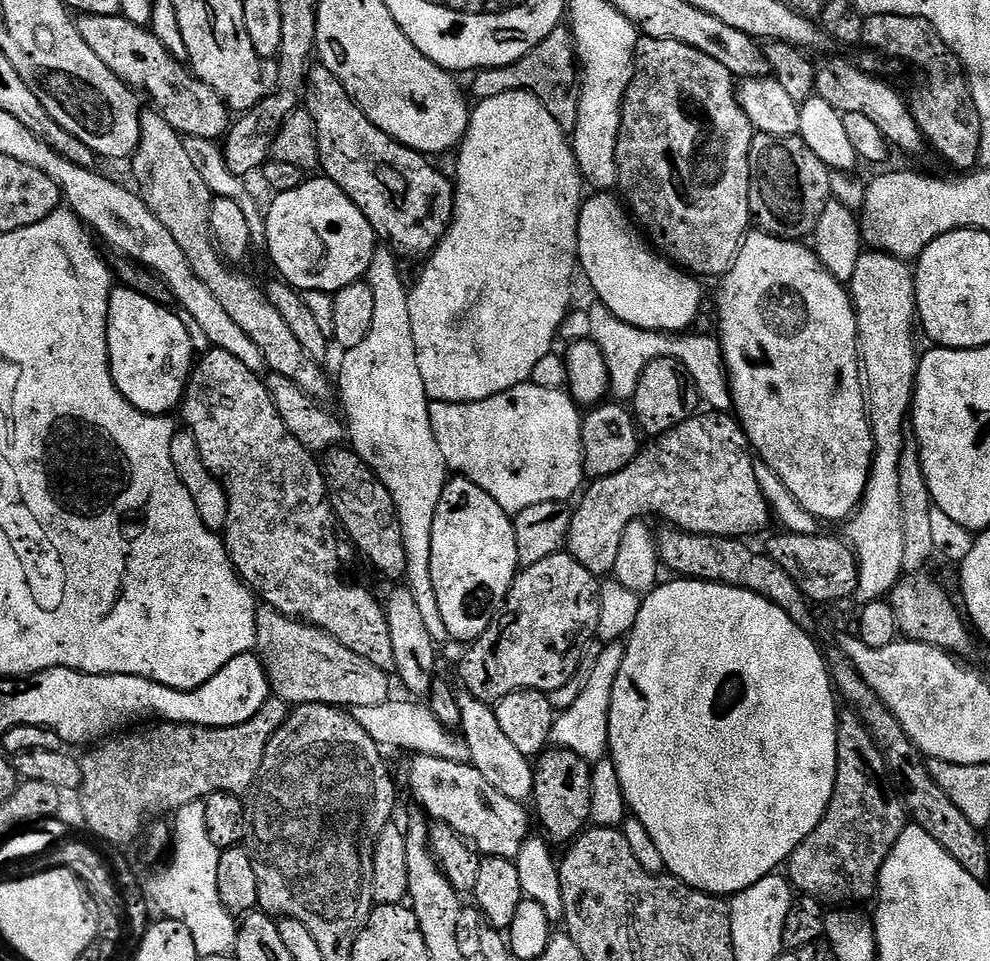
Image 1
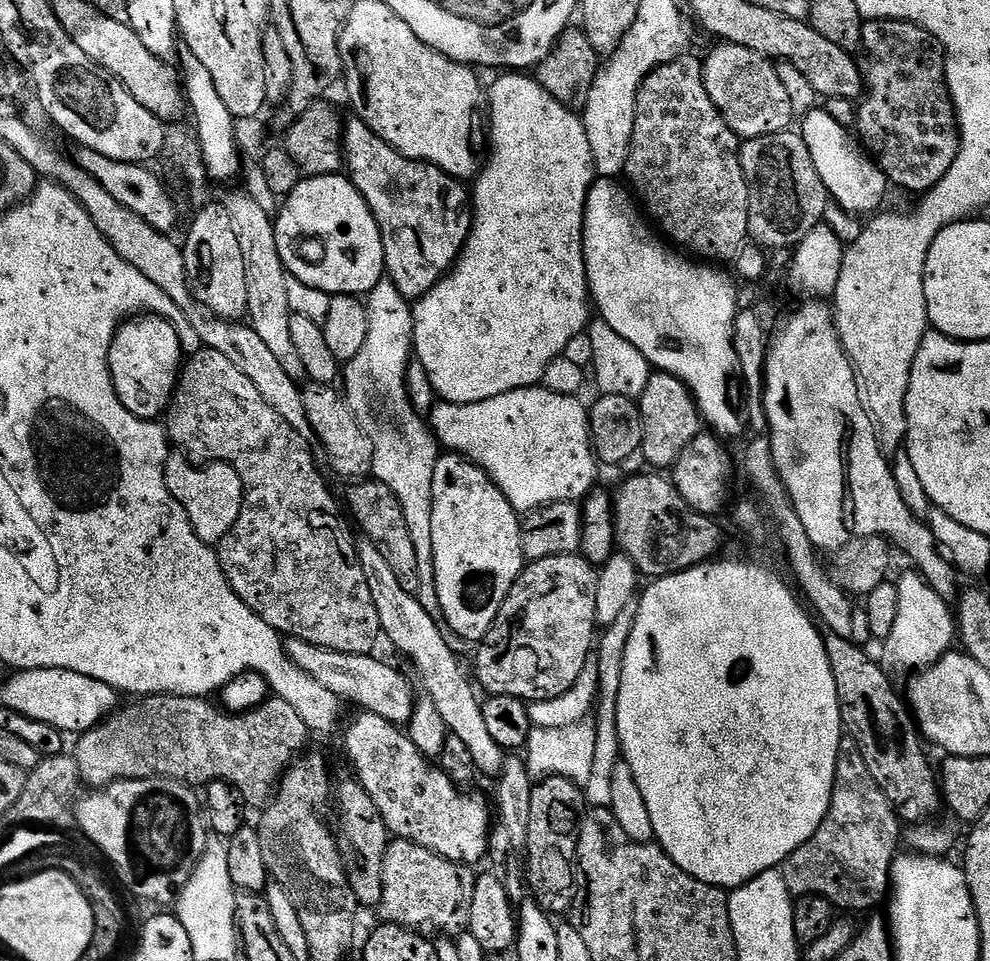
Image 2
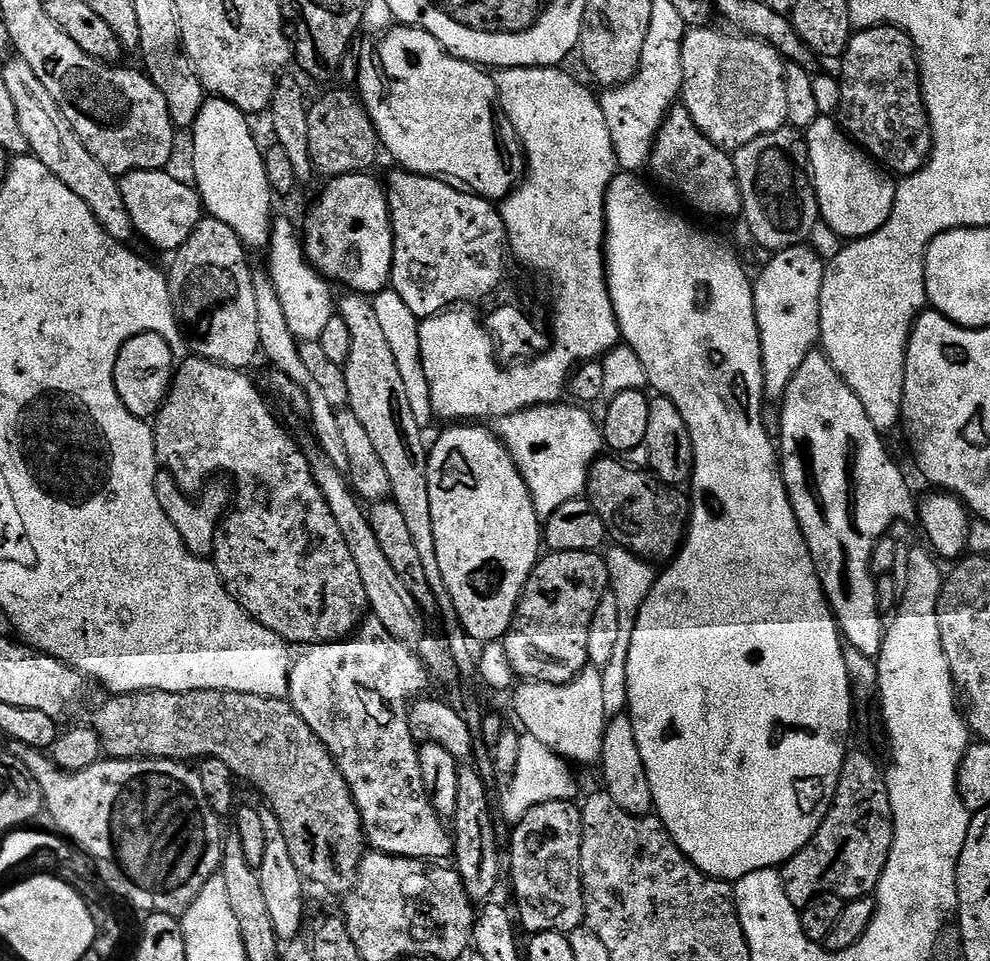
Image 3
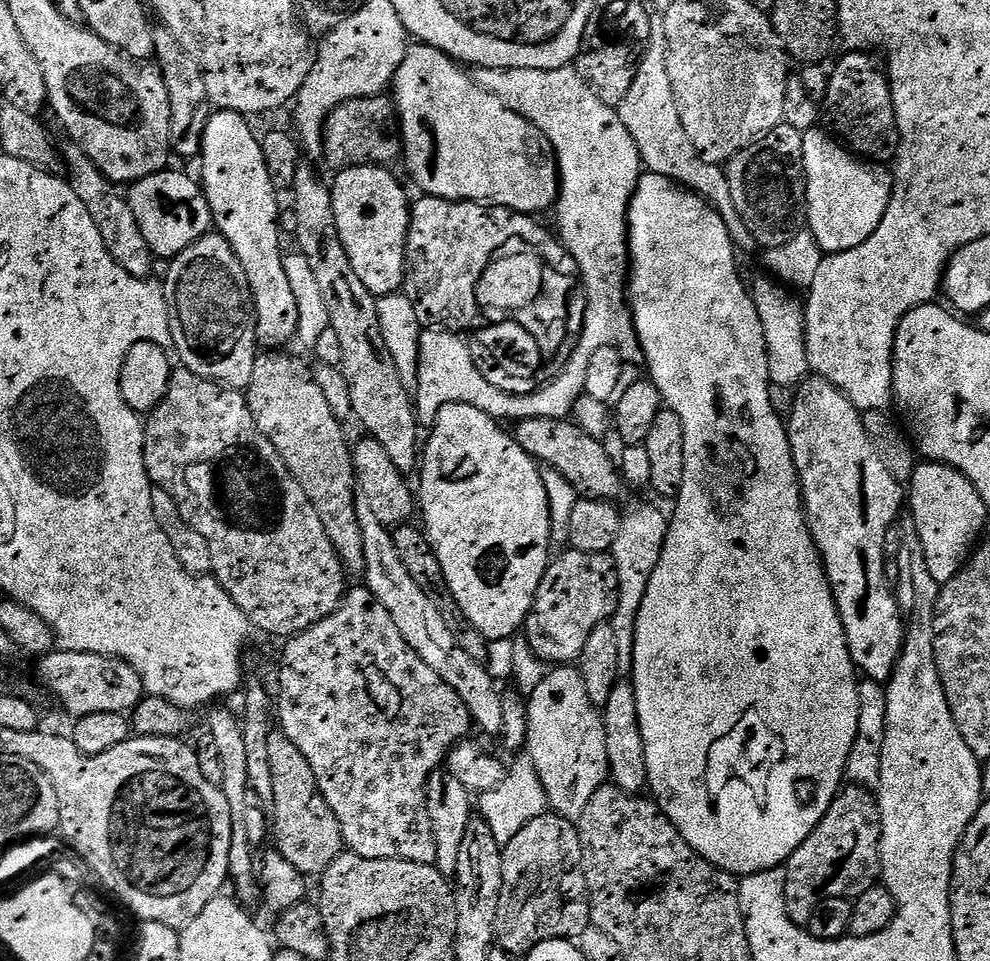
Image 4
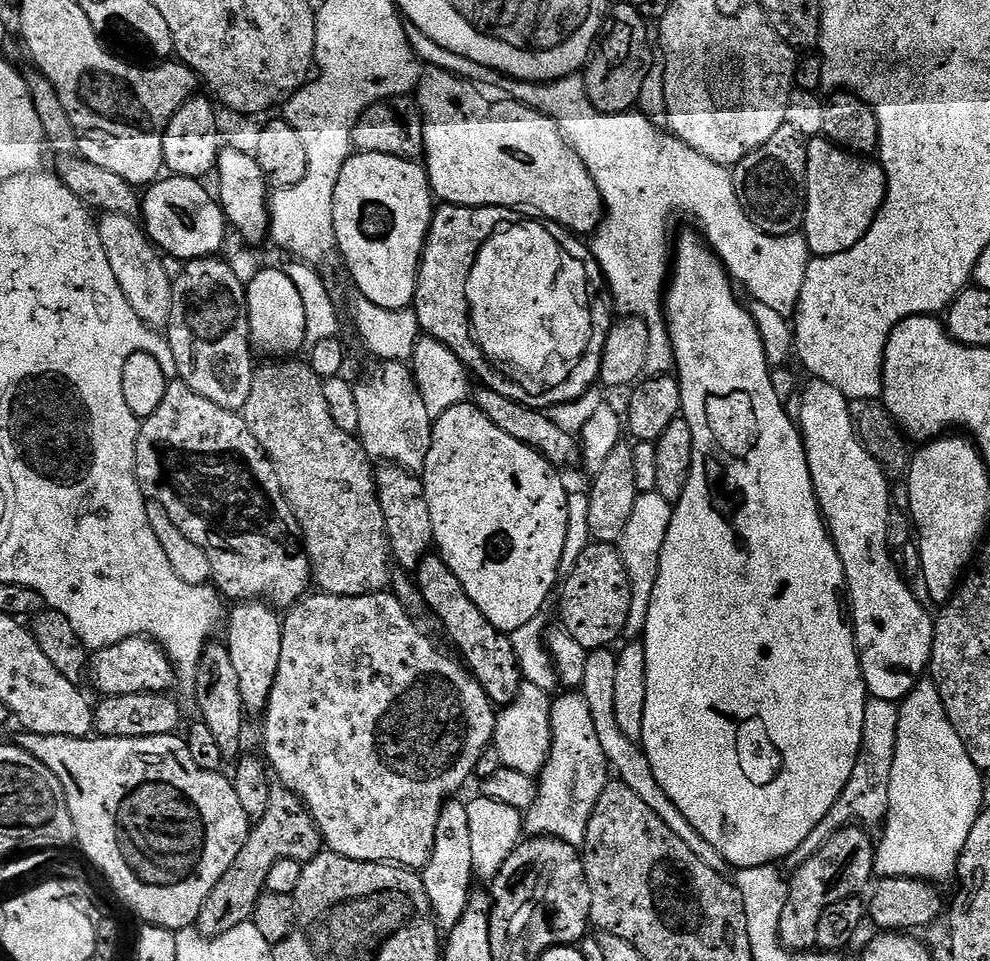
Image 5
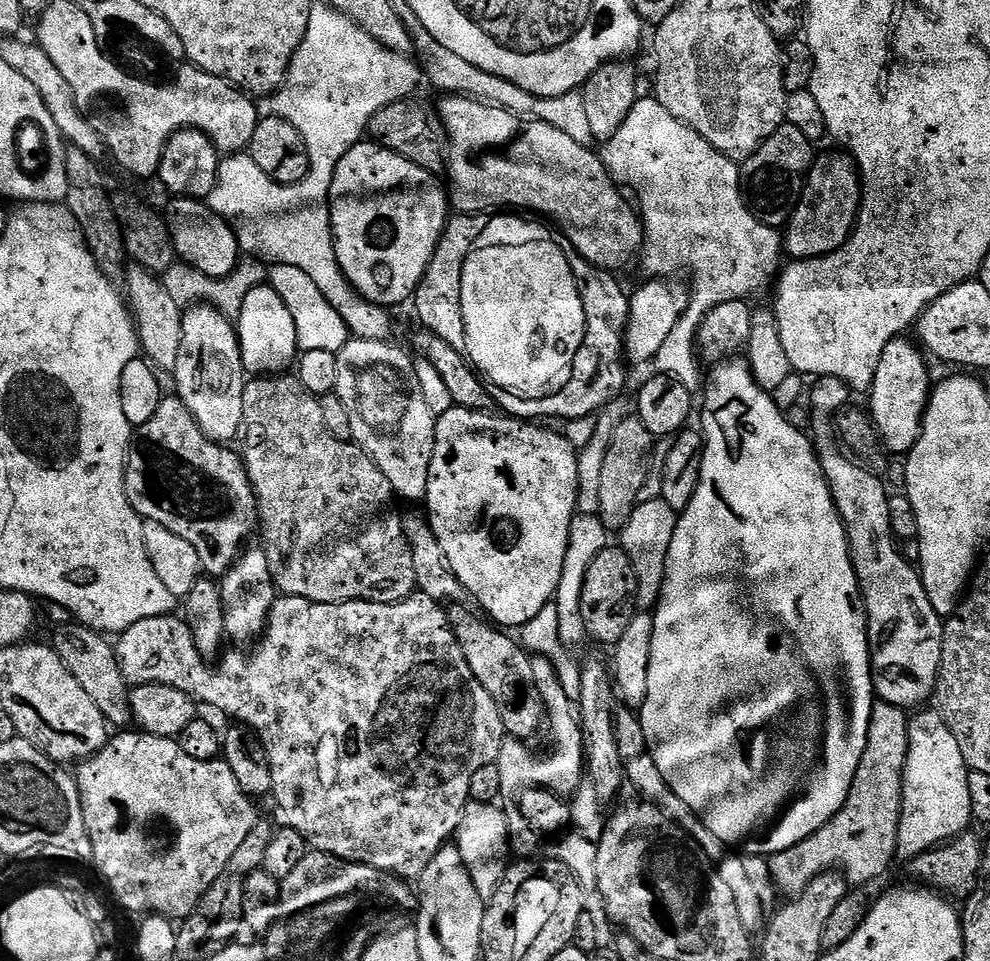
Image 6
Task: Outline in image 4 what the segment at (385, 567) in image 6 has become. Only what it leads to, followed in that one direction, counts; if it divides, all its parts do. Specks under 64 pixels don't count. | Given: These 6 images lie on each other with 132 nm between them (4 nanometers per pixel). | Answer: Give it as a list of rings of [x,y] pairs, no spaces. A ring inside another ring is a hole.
[[[268,350],[257,355],[254,362],[254,374],[250,374],[250,382],[246,389],[250,414],[254,414],[254,422],[258,422],[258,430],[270,438],[274,450],[286,462],[290,474],[306,490],[306,498],[318,510],[318,518],[322,518],[322,526],[326,526],[326,534],[330,534],[330,542],[334,542],[334,550],[338,550],[340,560],[349,573],[363,573],[366,554],[362,550],[362,532],[358,526],[356,513],[356,471],[352,465],[352,449],[350,440],[344,437],[345,425],[334,418],[334,410],[323,396],[318,382],[314,382],[312,368],[304,360],[291,356],[288,350]]]

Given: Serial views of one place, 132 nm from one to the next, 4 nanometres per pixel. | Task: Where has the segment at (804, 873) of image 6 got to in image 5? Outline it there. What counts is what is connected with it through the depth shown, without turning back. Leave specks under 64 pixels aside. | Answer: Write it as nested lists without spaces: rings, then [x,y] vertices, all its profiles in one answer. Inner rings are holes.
[[[869,699],[866,705],[866,714],[862,718],[862,746],[858,750],[858,762],[854,762],[854,774],[850,782],[846,782],[846,790],[830,806],[830,814],[810,830],[810,838],[798,846],[788,856],[787,867],[794,870],[806,862],[823,844],[827,842],[835,832],[843,828],[863,826],[872,830],[872,827],[883,825],[888,807],[890,806],[890,770],[894,770],[894,746],[898,742],[898,718],[900,717],[899,707],[891,700]]]

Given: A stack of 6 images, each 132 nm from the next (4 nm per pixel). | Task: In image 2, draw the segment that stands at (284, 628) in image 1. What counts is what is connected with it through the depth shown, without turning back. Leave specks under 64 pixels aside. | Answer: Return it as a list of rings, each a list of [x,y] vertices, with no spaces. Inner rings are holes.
[[[289,639],[286,647],[288,656],[298,667],[314,678],[314,682],[322,682],[322,686],[326,686],[330,694],[340,697],[341,701],[358,704],[359,709],[378,714],[378,718],[386,718],[386,722],[397,726],[406,726],[410,722],[417,693],[412,693],[411,682],[398,669],[376,660],[375,655],[342,654],[294,639]]]

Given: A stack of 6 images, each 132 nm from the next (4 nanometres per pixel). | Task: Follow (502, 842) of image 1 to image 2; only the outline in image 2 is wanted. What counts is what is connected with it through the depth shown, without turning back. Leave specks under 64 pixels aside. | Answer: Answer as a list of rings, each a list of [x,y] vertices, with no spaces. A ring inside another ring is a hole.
[[[364,710],[361,711],[359,715],[361,716],[358,717],[357,720],[354,721],[344,732],[344,748],[348,751],[349,762],[356,767],[356,772],[354,772],[355,779],[360,781],[360,785],[364,787],[366,794],[370,794],[370,798],[374,798],[374,806],[378,806],[378,814],[382,814],[382,818],[386,822],[389,833],[391,833],[393,837],[414,842],[418,846],[422,846],[426,850],[430,850],[434,854],[438,854],[442,858],[446,858],[455,864],[476,866],[476,863],[478,863],[480,859],[483,858],[484,860],[485,857],[489,855],[488,840],[494,827],[493,813],[492,816],[488,813],[488,806],[490,810],[490,804],[487,804],[484,800],[479,800],[476,796],[467,796],[467,794],[464,793],[467,791],[465,791],[461,785],[455,784],[455,782],[444,773],[443,768],[433,763],[429,757],[423,756],[418,750],[418,746],[414,746],[414,742],[408,736],[407,731],[401,730],[395,724],[386,722],[386,718],[378,718],[378,714],[374,714],[373,712],[367,712]]]

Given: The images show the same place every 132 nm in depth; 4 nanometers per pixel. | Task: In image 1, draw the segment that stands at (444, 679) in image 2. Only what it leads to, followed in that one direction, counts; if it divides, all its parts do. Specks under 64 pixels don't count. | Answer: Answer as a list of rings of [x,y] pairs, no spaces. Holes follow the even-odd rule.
[[[467,694],[461,695],[460,700],[460,728],[462,739],[468,747],[468,760],[478,770],[482,770],[482,778],[494,786],[494,790],[502,790],[506,798],[524,802],[532,795],[534,786],[534,764],[529,757],[524,756],[502,734],[498,720],[495,718],[496,709],[491,704],[485,704],[483,700]]]

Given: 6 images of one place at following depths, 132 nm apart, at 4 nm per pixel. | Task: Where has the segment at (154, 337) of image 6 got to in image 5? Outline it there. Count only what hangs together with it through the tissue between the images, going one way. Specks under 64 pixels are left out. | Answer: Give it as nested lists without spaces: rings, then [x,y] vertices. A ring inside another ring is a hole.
[[[104,214],[99,217],[98,227],[106,259],[110,261],[110,270],[114,270],[114,278],[118,278],[118,286],[122,286],[122,294],[126,294],[126,302],[130,302],[134,314],[142,318],[147,328],[167,329],[173,279],[166,276],[160,249],[133,217]]]

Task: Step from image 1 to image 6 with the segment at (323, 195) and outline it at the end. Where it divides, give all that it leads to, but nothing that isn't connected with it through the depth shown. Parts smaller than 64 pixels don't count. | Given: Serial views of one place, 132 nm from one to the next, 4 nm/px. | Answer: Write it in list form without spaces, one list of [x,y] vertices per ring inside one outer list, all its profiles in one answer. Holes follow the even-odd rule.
[[[375,142],[354,145],[346,158],[338,162],[328,195],[332,237],[336,239],[336,257],[353,288],[372,304],[393,306],[415,297],[416,287],[430,266],[430,258],[434,258],[434,250],[442,238],[450,215],[449,193],[445,185],[443,188],[436,180],[439,179],[433,173],[422,170],[422,166]]]

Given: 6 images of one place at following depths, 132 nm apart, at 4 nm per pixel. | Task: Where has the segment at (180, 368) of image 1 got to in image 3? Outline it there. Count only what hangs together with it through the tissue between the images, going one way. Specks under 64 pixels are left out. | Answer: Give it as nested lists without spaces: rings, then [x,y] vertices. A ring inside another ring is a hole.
[[[159,331],[137,332],[134,338],[130,338],[126,342],[126,346],[122,346],[122,350],[118,354],[118,362],[114,366],[114,386],[118,390],[118,398],[122,398],[126,410],[130,410],[130,414],[134,414],[139,420],[155,417],[164,404],[164,399],[168,396],[168,387],[172,384],[174,375],[172,348],[168,345],[167,338],[160,335]]]

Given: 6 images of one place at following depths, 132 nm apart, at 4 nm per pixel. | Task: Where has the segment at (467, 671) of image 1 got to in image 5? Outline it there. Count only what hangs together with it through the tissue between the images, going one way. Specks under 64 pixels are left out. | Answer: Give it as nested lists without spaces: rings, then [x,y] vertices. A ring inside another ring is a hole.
[[[588,543],[572,572],[563,577],[559,592],[559,623],[580,646],[607,648],[624,636],[626,618],[630,618],[630,578],[617,545]]]

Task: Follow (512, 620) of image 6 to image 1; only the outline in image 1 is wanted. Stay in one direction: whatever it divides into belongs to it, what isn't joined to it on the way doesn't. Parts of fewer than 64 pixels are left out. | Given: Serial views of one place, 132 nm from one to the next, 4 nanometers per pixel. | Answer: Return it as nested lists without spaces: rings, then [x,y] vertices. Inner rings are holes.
[[[456,476],[449,479],[448,485],[442,490],[442,498],[438,498],[438,510],[434,510],[434,530],[430,534],[430,578],[434,582],[434,594],[438,598],[438,610],[442,614],[442,622],[446,622],[446,633],[449,637],[453,636],[456,640],[464,640],[463,642],[477,640],[492,625],[497,612],[504,605],[504,600],[508,597],[508,592],[516,580],[518,569],[521,567],[518,558],[518,542],[514,538],[512,522],[513,517],[504,512],[502,506],[498,506],[498,502],[494,502],[494,498],[490,498],[490,494],[486,494],[486,490],[482,490],[482,486],[474,486],[474,482],[470,482],[465,476]]]

